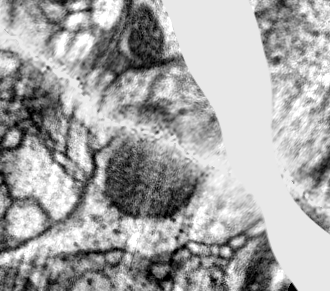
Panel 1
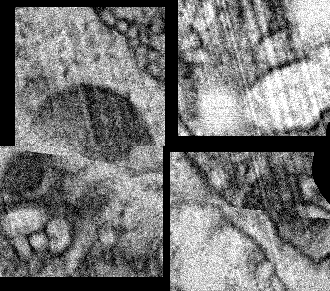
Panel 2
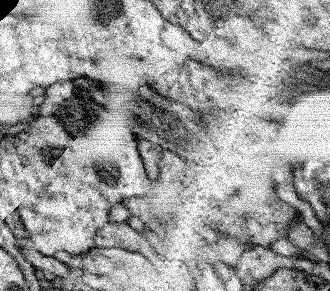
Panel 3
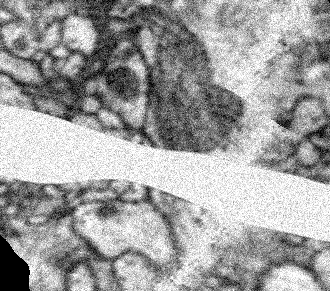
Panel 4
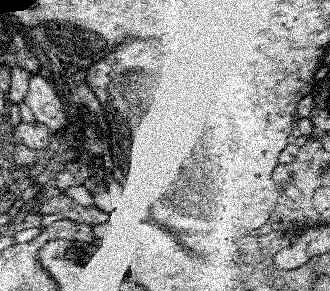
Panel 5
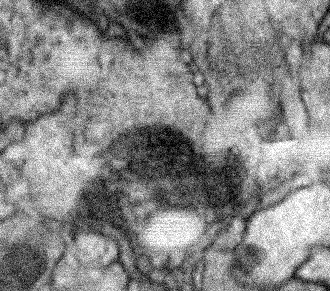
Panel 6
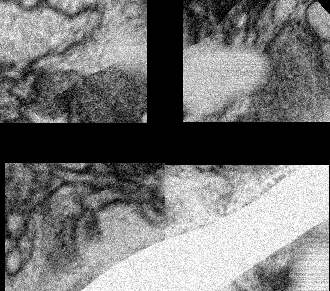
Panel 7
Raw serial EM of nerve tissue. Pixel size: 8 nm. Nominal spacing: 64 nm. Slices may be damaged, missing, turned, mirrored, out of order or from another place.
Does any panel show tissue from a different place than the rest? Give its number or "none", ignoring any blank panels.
3

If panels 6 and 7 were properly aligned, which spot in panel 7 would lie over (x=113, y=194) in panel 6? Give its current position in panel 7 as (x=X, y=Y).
(x=7, y=77)

